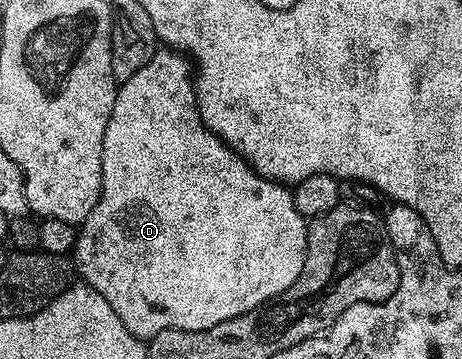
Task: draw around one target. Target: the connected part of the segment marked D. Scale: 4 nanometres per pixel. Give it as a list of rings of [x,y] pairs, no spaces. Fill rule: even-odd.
[[[168,46],[158,47],[157,53],[139,70],[131,74],[131,78],[120,81],[115,98],[115,106],[111,110],[111,118],[103,134],[103,174],[101,175],[101,193],[91,210],[89,217],[79,226],[81,232],[77,236],[77,245],[73,248],[72,259],[77,272],[84,283],[89,284],[96,292],[107,298],[111,310],[124,316],[126,324],[133,328],[134,334],[158,333],[159,330],[203,330],[211,326],[219,326],[219,322],[227,322],[239,314],[247,314],[247,310],[255,310],[268,300],[273,300],[283,290],[287,290],[299,278],[303,270],[303,262],[307,254],[307,234],[309,224],[306,217],[295,210],[293,193],[286,185],[261,176],[237,152],[232,152],[201,121],[197,109],[197,90],[195,76],[191,71],[191,60],[184,52],[176,51]]]

